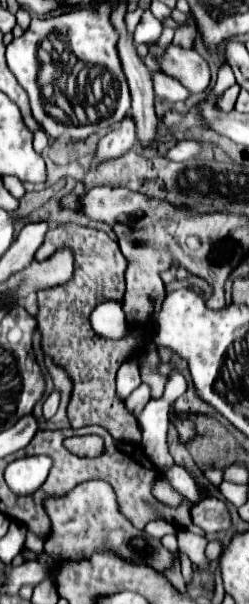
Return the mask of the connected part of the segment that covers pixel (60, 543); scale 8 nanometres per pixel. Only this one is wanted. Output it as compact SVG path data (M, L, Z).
M86 481L64 497L50 497L46 499L46 511L52 521L52 537L44 543L44 549L56 561L88 559L102 551L118 555L122 561L148 565L158 573L166 573L176 559L174 553L160 543L160 539L146 535L146 531L136 531L120 515L114 491L106 481Z

